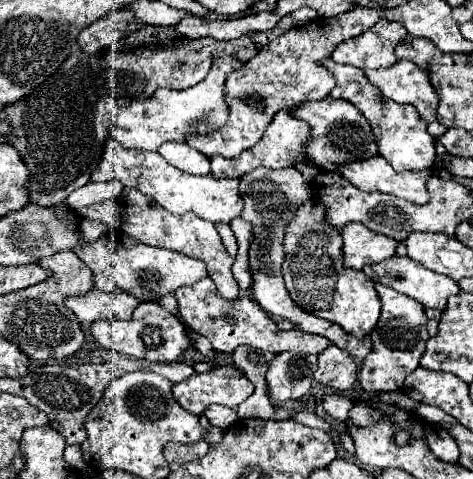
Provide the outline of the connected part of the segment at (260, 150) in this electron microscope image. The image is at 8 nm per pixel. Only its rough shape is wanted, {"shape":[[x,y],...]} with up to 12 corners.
{"shape":[[289,110],[273,116],[263,138],[231,160],[211,156],[211,176],[239,178],[307,158],[309,126]]}

